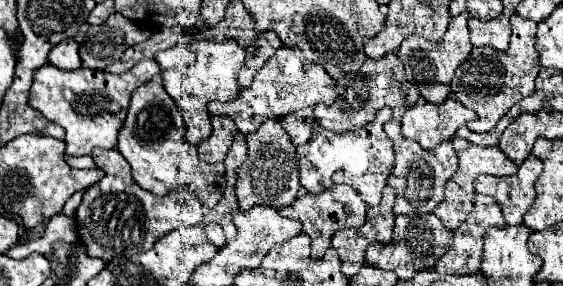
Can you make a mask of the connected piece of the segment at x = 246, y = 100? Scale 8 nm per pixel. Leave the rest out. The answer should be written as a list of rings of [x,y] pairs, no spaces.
[[[282,46],[258,72],[254,78],[254,84],[238,94],[234,102],[222,104],[222,102],[210,102],[208,112],[210,114],[222,114],[234,120],[236,128],[242,134],[256,132],[268,118],[282,118],[288,114],[298,112],[300,108],[316,106],[318,102],[324,102],[330,106],[336,100],[336,88],[334,80],[326,74],[326,70],[310,60],[304,58],[304,54],[296,48]]]

